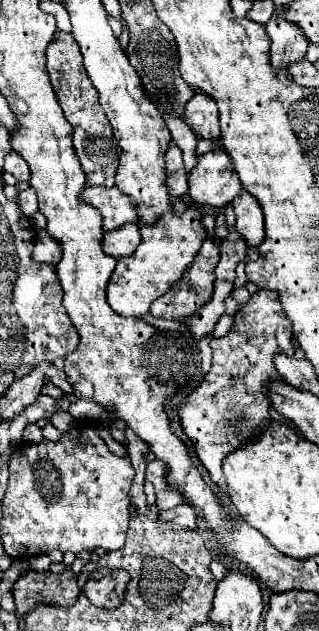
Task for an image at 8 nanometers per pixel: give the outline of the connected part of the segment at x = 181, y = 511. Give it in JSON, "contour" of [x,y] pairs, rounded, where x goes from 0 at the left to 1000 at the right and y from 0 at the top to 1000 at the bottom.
{"contour":[[[571,799],[571,802],[552,802],[539,808],[508,811],[502,824],[508,827],[527,824],[527,827],[545,827],[545,830],[583,834],[596,840],[621,840],[621,818],[614,818],[614,808],[596,799]]]}

